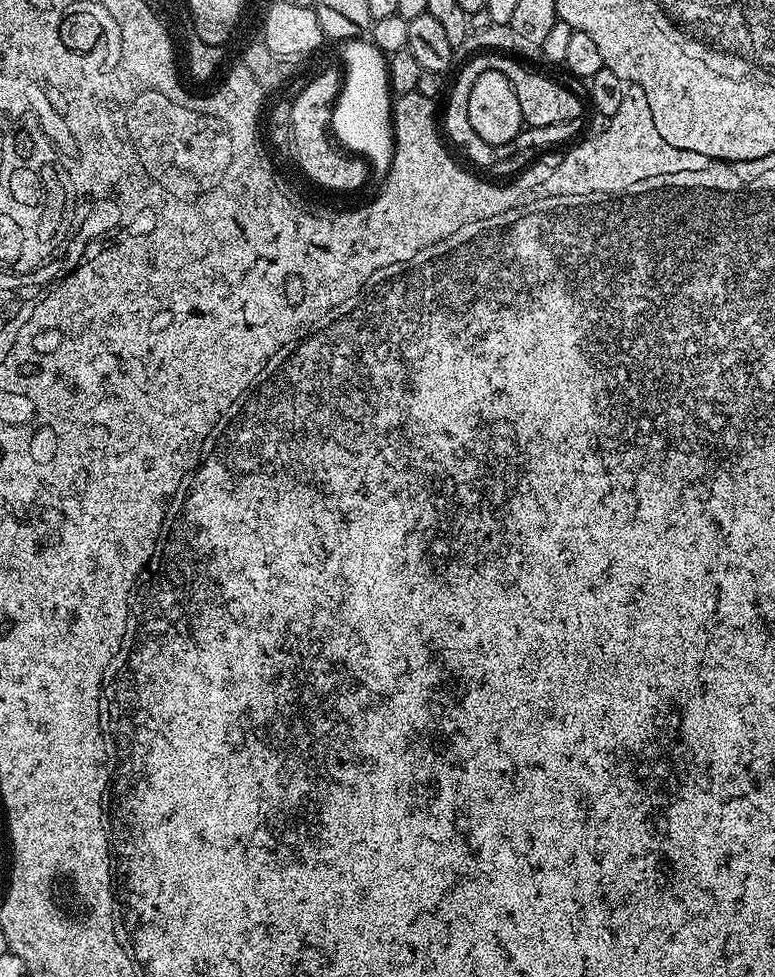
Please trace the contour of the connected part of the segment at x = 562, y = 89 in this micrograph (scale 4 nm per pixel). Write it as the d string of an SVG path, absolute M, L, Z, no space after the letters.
M477 54L463 65L464 68L456 76L456 81L451 81L450 91L447 93L448 105L442 108L442 132L453 145L459 140L468 140L468 99L470 86L474 86L474 78L486 70L498 70L498 74L506 74L514 86L514 94L518 94L518 106L522 106L522 118L525 125L530 128L538 126L558 126L558 122L580 120L583 117L585 101L575 96L564 84L535 72L532 68L523 68L522 65L508 54Z

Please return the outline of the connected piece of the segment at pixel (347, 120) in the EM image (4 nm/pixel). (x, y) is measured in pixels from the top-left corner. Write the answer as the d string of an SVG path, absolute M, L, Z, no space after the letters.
M368 38L349 40L341 48L344 48L340 52L341 58L344 59L342 83L340 96L332 111L331 131L349 153L367 160L369 169L375 175L377 172L377 177L383 178L387 176L392 165L394 147L392 134L394 93L388 87L388 62L385 53L379 52Z

